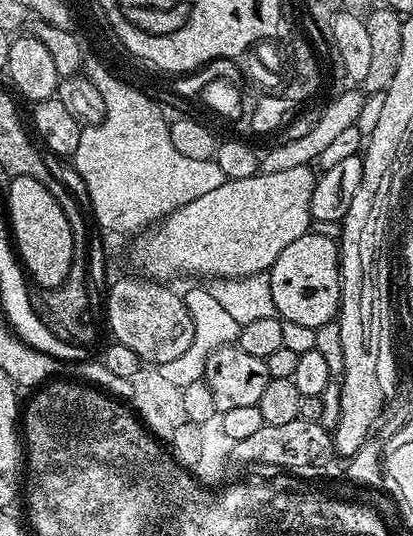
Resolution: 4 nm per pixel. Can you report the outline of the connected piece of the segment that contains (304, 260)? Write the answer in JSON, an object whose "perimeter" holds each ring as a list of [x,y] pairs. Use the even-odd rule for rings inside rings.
{"perimeter":[[[308,231],[301,239],[293,239],[281,255],[272,263],[269,270],[269,287],[272,288],[275,312],[284,322],[300,324],[301,327],[322,330],[322,325],[329,326],[339,316],[339,301],[343,297],[343,284],[339,274],[339,247],[334,236],[326,237],[323,233]]]}

